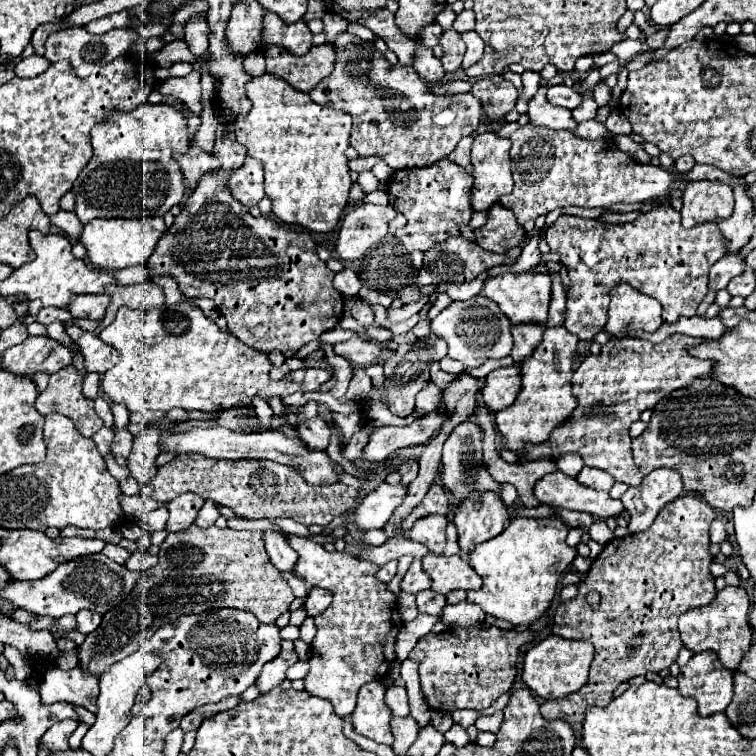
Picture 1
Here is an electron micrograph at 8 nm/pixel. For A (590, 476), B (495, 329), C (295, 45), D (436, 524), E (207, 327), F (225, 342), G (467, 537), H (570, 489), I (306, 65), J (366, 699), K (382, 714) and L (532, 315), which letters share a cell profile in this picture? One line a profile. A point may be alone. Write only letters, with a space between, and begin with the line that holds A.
A
B
C
D
E F
G
H
I
J K
L

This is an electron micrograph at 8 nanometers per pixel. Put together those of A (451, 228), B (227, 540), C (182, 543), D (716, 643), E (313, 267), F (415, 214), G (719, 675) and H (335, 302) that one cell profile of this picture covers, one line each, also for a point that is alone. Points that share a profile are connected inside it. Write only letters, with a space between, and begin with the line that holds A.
A F
B C
D
E H
G

